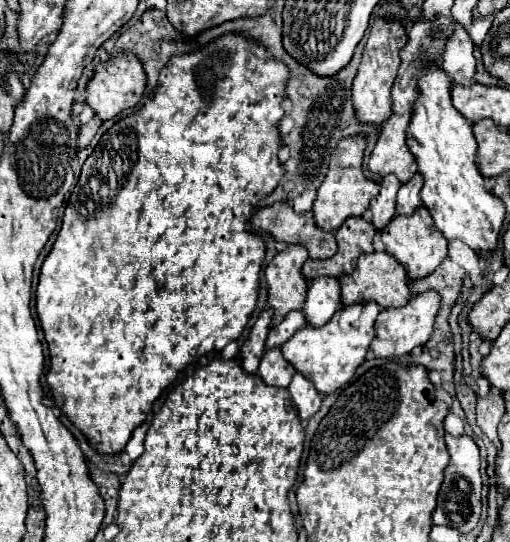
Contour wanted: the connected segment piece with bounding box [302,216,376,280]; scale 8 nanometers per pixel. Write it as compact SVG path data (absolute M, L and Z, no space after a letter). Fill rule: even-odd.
M350 216L346 224L336 230L338 252L328 260L306 260L302 272L308 280L318 276L342 276L350 274L356 268L356 260L362 252L372 252L372 240L376 236L376 228L372 222L362 216Z

